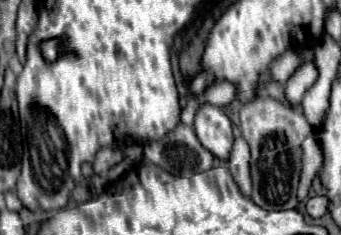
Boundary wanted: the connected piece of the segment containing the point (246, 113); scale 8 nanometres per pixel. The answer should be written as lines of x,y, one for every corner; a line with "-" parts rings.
258,96
252,102
242,104
240,130
252,152
250,160
254,182
252,200
264,210
296,208
298,206
296,190
302,172
302,142
308,134
312,134
306,116
280,100

